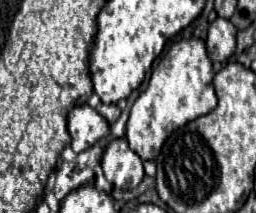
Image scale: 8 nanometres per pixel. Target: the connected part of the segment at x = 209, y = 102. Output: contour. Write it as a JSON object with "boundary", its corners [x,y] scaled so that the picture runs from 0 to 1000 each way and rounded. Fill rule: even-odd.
{"boundary":[[[777,178],[684,197],[590,338],[566,432],[551,432],[527,469],[496,563],[488,657],[551,751],[605,751],[676,610],[816,535],[840,498],[848,451],[832,423],[832,300],[809,263],[801,197]]]}

